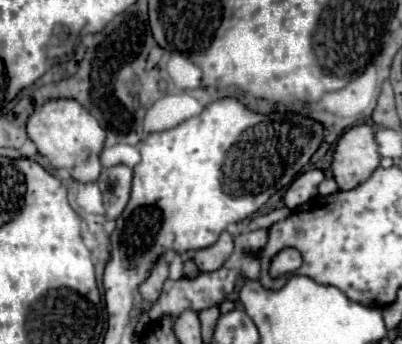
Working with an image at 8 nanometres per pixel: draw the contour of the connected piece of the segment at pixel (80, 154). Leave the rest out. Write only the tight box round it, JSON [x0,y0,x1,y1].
[26,100,106,182]

